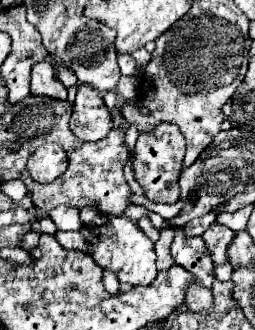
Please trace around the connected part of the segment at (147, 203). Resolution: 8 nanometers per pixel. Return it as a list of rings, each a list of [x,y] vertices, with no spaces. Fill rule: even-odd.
[[[133,194],[130,197],[130,202],[132,202],[132,204],[138,204],[144,206],[149,211],[159,214],[165,220],[170,220],[175,216],[177,216],[184,206],[184,202],[182,200],[178,200],[174,204],[154,203],[145,196],[137,194]]]

